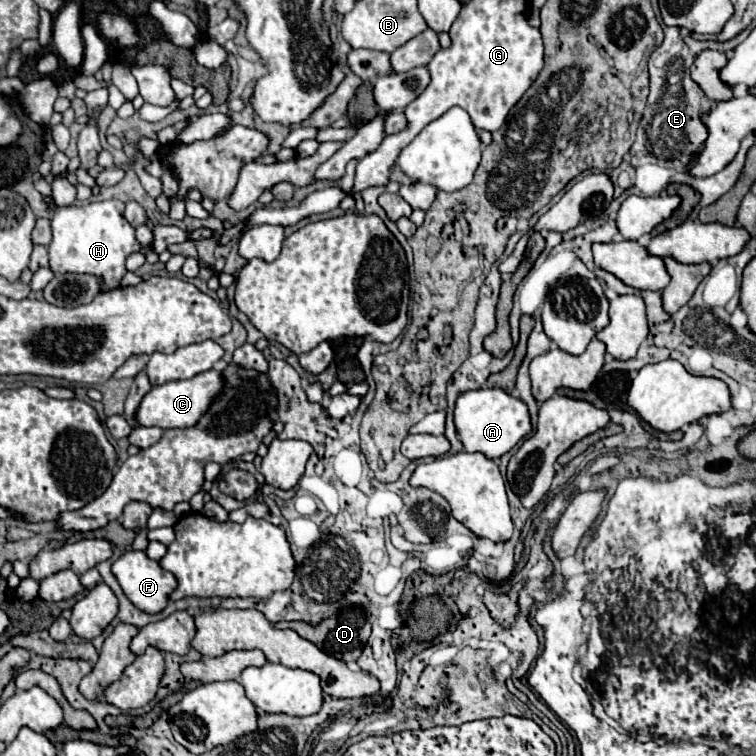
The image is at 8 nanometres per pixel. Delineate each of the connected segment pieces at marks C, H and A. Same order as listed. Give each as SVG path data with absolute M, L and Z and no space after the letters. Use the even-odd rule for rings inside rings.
M207 370L197 374L195 378L189 380L175 380L175 382L165 382L159 386L153 386L141 400L139 410L135 412L135 420L141 426L157 426L157 428L189 428L195 426L195 422L205 414L207 406L215 398L215 394L221 392L223 378L215 370Z
M121 200L87 202L83 206L55 208L51 218L53 240L49 244L49 264L55 274L77 272L95 274L105 280L105 290L119 286L123 278L125 260L129 254L139 252L141 246L135 238L135 228L123 216L125 204Z
M479 388L459 394L455 402L455 428L467 452L481 452L489 460L499 460L531 432L531 422L527 406L519 398L509 396L501 388Z

